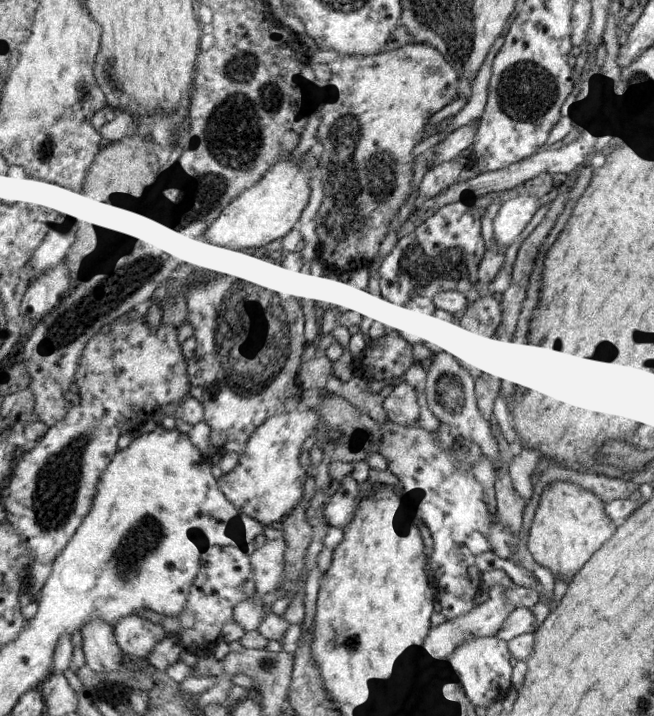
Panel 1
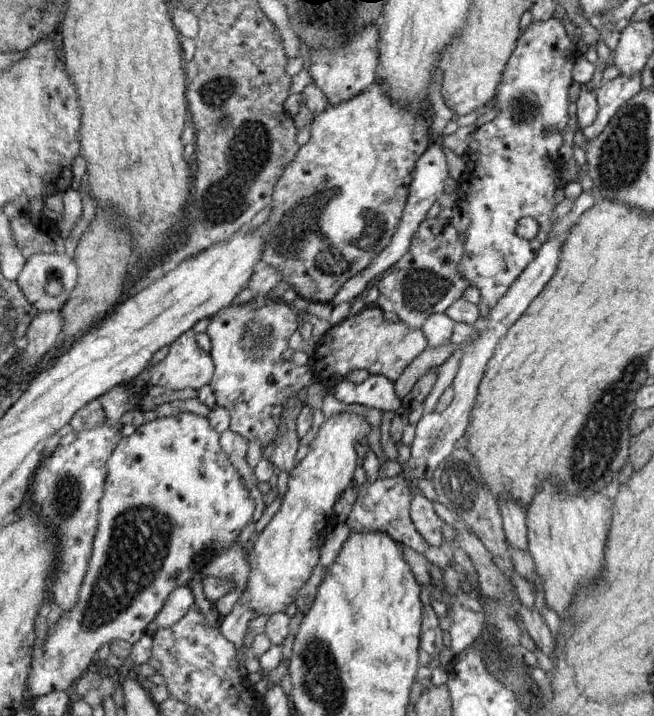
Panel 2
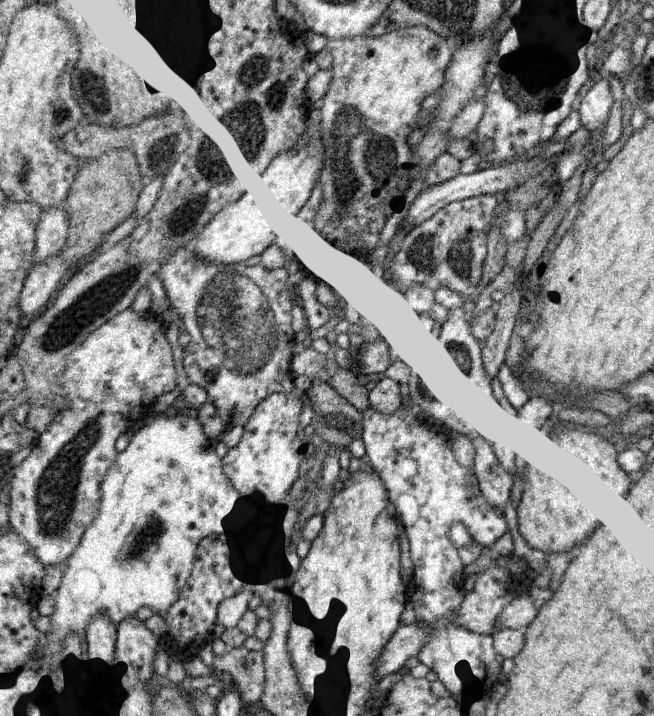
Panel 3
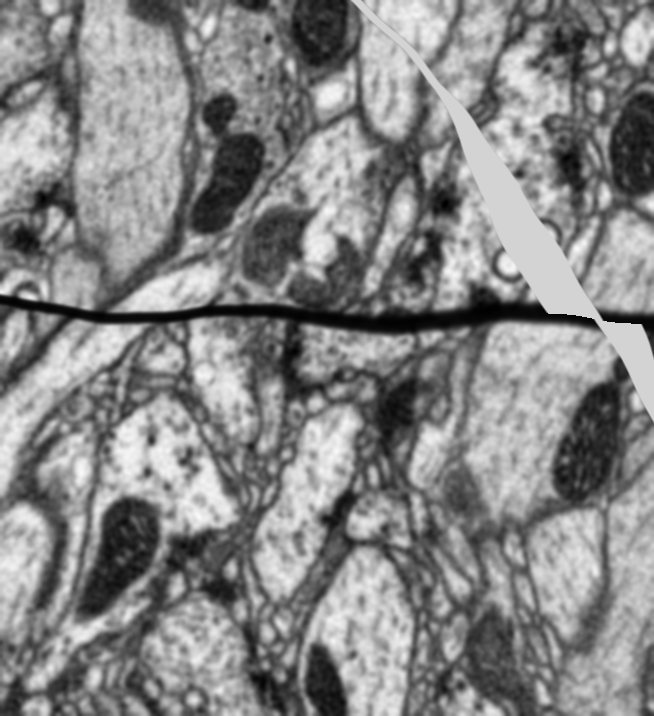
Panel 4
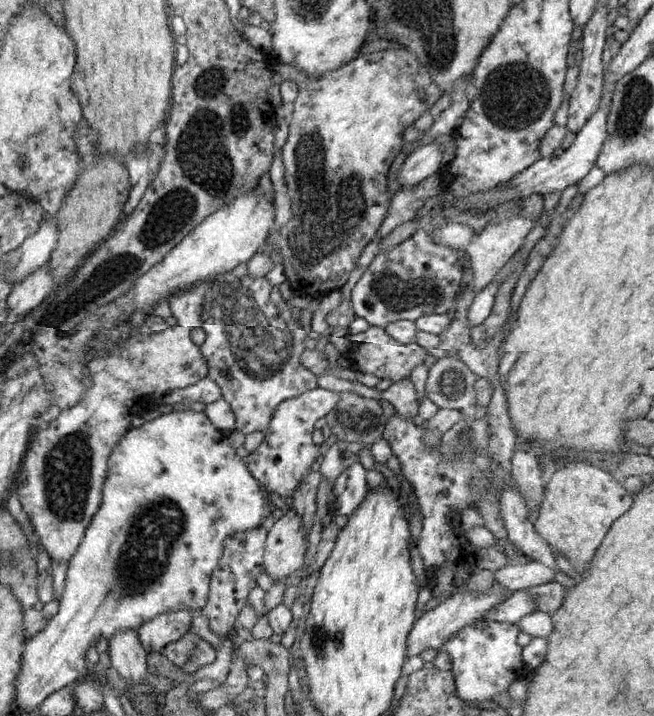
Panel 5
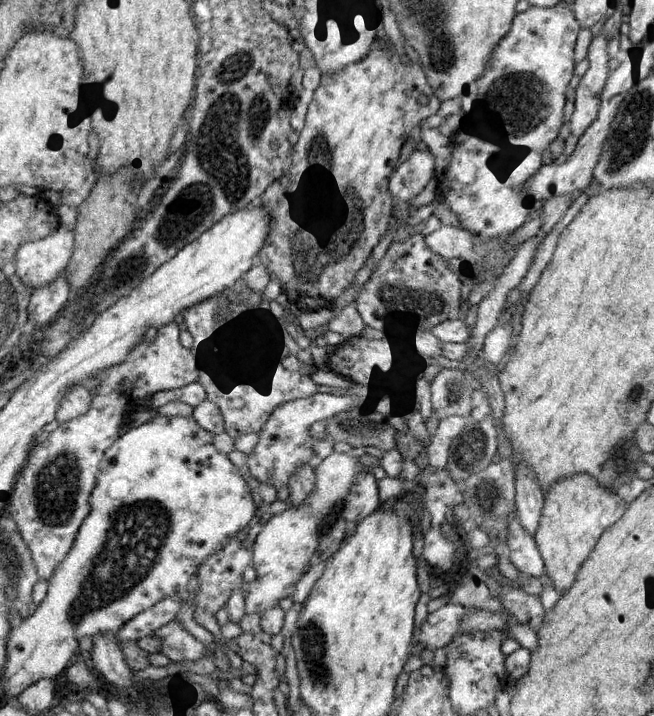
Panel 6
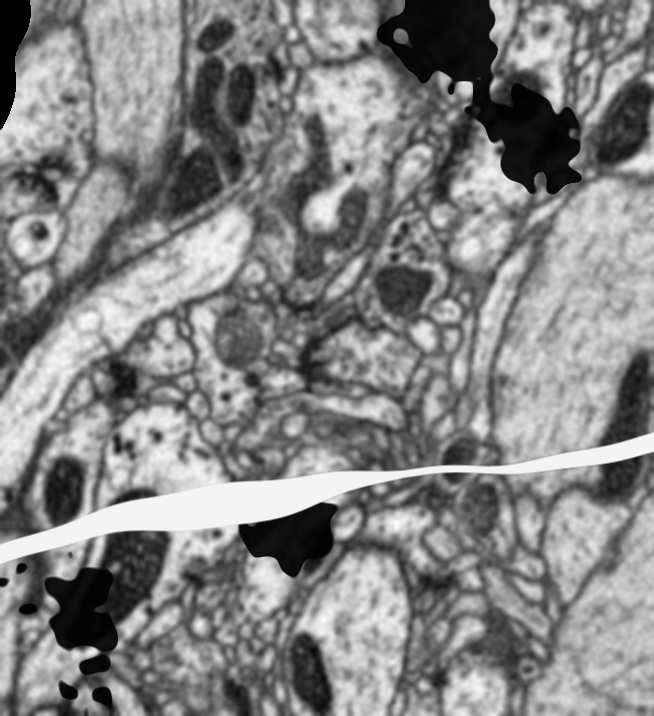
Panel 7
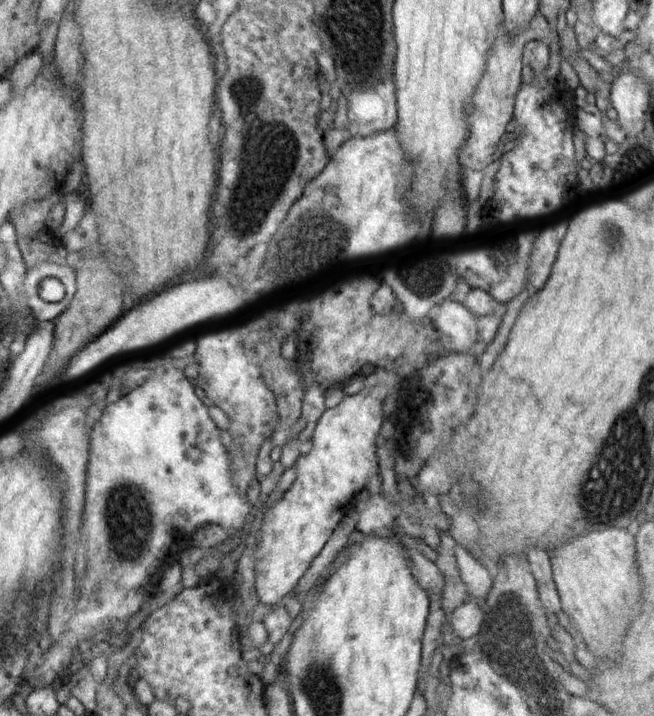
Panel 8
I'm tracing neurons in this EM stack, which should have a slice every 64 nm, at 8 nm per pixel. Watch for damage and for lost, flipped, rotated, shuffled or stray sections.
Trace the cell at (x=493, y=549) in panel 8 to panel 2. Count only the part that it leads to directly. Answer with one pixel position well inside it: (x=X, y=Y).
(x=558, y=401)

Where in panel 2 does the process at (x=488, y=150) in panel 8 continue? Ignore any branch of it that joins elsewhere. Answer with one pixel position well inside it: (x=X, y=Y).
(x=472, y=69)

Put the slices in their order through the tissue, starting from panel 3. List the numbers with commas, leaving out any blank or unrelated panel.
3, 1, 5, 6, 7, 2, 4, 8

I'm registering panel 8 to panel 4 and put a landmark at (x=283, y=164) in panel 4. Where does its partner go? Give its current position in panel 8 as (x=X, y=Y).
(x=320, y=166)

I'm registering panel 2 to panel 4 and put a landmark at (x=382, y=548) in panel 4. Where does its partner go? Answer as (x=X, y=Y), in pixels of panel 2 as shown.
(x=383, y=541)

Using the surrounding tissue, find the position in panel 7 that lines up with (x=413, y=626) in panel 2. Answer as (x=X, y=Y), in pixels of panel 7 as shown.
(x=400, y=642)

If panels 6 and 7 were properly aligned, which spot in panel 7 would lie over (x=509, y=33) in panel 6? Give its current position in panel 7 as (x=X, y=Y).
(x=513, y=30)

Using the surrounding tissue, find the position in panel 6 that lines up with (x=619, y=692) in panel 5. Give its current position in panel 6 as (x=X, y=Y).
(x=593, y=707)

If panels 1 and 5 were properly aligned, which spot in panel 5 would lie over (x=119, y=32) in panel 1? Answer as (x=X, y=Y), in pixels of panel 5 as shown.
(x=94, y=40)

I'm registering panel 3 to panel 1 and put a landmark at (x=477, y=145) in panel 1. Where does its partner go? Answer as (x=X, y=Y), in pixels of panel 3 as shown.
(x=478, y=137)

